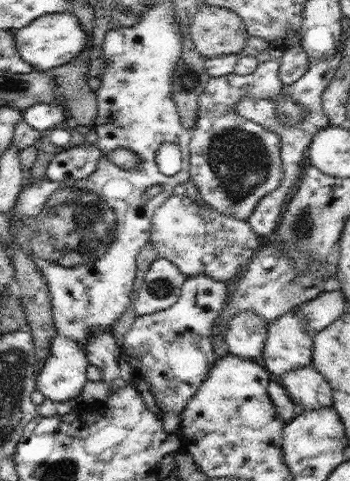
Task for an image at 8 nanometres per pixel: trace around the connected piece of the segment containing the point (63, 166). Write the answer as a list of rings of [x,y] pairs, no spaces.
[[[75,145],[57,153],[47,165],[46,178],[53,181],[85,179],[97,170],[102,152],[95,145]]]

